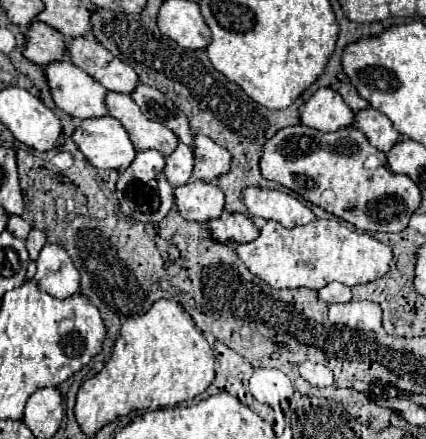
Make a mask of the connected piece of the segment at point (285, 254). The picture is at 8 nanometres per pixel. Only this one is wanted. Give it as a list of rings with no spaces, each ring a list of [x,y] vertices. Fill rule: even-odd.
[[[315,219],[307,225],[287,229],[277,221],[267,221],[261,235],[245,245],[235,245],[237,255],[247,269],[267,281],[271,287],[305,287],[319,291],[331,281],[343,285],[367,285],[387,275],[391,267],[391,247],[369,233],[349,229],[337,221]]]

